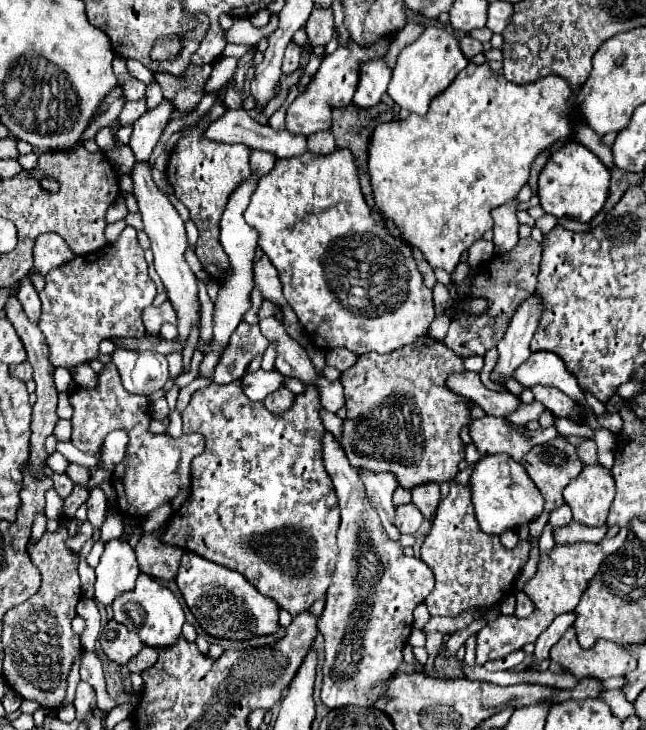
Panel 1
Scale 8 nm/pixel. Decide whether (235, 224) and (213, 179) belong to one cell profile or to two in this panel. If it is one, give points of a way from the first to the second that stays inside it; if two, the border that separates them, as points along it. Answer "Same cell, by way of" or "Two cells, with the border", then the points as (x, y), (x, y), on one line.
Two cells, with the border (225, 278), (230, 263), (228, 255), (225, 253), (220, 242), (220, 220), (231, 193), (237, 188), (237, 185), (240, 185), (252, 173)

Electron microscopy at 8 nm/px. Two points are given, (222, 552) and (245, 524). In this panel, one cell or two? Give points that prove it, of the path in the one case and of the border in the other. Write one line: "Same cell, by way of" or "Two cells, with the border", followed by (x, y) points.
Same cell, by way of (234, 535)

